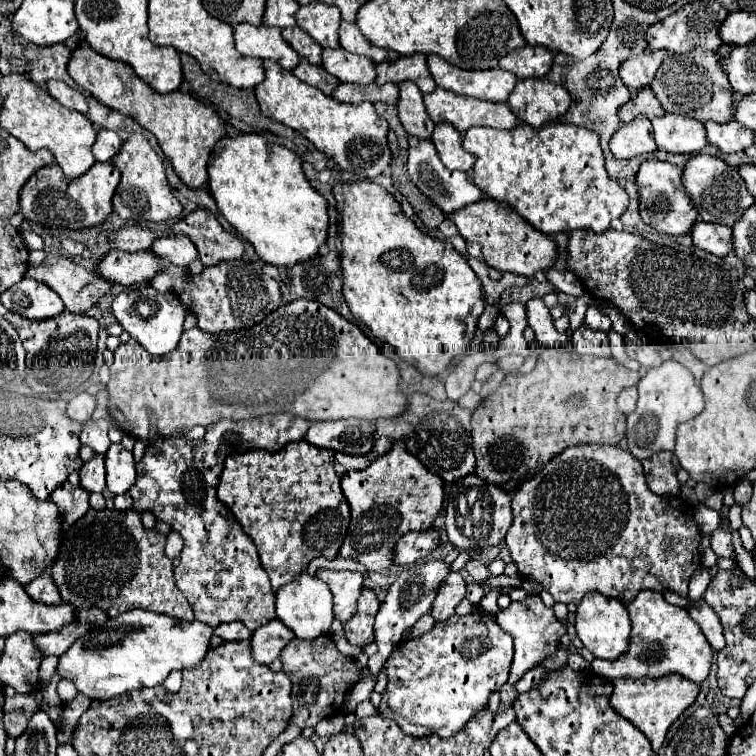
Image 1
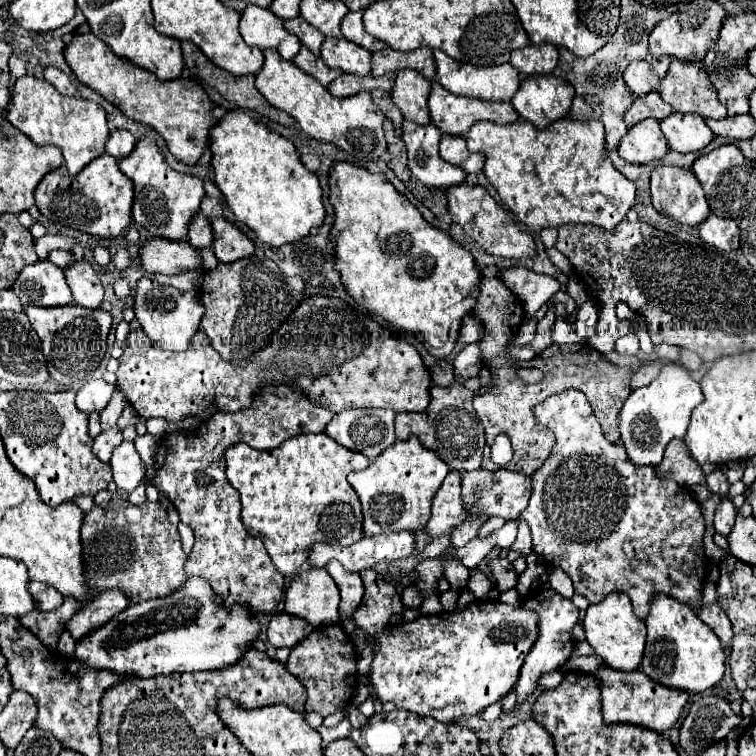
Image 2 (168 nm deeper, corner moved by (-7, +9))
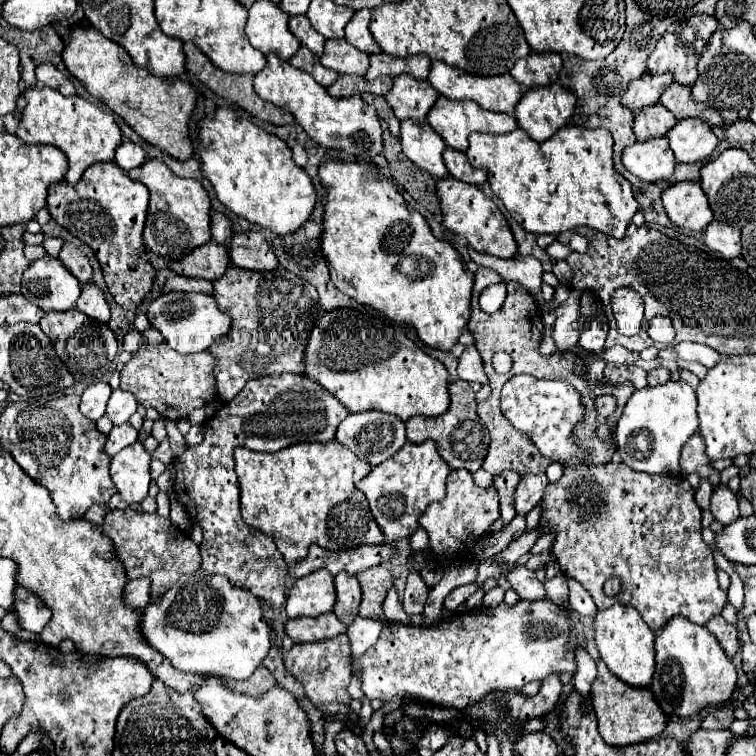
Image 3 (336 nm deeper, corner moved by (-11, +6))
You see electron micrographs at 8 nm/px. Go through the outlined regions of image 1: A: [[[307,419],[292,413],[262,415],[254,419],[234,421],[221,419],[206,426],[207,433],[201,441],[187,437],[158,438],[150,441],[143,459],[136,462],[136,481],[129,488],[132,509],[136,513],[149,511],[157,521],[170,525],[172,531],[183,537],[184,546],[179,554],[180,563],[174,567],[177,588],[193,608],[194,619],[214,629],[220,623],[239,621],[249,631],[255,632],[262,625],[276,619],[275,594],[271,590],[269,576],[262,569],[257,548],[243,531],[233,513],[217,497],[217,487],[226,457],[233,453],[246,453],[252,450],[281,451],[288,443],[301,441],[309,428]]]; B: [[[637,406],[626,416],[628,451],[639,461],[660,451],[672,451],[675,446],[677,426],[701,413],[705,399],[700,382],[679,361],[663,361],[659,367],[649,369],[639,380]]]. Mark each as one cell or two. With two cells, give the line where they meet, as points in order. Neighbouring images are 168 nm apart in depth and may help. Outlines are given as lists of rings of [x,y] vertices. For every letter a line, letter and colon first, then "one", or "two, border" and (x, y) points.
A: one
B: one

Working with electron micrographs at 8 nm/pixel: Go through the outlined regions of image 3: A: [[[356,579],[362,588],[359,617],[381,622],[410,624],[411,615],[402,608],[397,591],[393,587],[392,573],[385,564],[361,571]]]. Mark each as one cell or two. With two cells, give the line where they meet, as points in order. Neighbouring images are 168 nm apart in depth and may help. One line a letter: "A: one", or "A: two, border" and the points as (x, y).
A: two, border (392, 587), (387, 591), (388, 594), (382, 604), (383, 615), (387, 621)

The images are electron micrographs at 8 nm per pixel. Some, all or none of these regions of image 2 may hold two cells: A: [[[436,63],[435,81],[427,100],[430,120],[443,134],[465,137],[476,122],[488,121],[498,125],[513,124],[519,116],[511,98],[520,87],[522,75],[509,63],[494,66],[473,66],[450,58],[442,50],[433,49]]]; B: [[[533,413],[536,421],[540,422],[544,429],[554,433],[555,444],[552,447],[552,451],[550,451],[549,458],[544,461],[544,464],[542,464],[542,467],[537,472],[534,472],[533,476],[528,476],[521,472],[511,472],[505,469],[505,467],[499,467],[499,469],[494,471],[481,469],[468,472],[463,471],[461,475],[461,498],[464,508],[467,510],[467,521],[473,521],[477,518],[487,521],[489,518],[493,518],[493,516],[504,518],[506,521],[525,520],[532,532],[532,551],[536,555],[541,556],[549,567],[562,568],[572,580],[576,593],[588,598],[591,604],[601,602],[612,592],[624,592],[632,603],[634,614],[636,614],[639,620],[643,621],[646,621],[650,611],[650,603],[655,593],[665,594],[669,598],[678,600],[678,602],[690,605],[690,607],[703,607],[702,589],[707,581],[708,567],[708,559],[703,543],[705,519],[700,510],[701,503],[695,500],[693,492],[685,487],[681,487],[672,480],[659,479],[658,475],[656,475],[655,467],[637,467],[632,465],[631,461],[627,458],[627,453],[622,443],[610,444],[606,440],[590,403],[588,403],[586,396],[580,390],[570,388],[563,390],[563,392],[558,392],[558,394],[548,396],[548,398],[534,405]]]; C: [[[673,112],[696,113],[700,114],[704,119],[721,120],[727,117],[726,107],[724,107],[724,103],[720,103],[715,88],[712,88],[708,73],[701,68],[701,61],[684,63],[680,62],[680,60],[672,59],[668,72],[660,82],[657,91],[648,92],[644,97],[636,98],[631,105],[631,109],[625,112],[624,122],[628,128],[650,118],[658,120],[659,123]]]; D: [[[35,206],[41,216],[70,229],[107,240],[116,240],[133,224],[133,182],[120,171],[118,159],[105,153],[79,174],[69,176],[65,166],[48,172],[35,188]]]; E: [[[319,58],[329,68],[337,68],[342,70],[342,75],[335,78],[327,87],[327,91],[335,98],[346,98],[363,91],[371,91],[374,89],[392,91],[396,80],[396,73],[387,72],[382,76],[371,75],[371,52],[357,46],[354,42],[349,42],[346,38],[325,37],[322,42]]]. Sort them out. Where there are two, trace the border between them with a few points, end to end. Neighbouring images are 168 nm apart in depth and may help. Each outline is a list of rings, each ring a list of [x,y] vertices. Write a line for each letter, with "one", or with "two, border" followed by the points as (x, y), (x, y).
A: two, border (435, 81), (458, 95), (488, 101), (507, 101), (510, 103)
B: two, border (531, 476), (531, 491), (528, 503), (519, 514), (519, 518)
C: two, border (657, 91), (665, 101), (673, 111)
D: one
E: two, border (343, 73), (357, 74), (370, 75)

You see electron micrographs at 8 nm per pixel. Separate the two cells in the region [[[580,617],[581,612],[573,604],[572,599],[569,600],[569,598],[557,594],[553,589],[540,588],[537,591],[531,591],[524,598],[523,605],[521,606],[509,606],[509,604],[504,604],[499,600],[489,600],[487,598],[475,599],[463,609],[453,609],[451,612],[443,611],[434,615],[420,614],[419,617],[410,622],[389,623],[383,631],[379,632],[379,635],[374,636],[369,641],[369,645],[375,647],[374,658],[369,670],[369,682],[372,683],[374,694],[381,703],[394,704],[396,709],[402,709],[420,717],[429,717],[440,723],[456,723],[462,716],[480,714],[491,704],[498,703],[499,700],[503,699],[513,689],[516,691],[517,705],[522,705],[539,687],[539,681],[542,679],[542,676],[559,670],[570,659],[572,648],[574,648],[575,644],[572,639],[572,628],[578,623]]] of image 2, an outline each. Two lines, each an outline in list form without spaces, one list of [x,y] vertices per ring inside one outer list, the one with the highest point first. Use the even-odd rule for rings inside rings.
[[[540,588],[537,591],[531,591],[524,598],[523,607],[538,614],[539,636],[521,668],[520,679],[515,686],[517,705],[522,705],[526,699],[529,699],[539,687],[542,676],[559,670],[570,659],[575,644],[572,639],[572,628],[581,617],[581,612],[573,604],[572,599],[569,600],[557,594],[553,589]]]
[[[475,599],[463,609],[434,615],[420,614],[410,622],[389,623],[369,641],[369,645],[375,647],[369,682],[381,703],[394,704],[396,709],[440,723],[456,723],[462,716],[480,714],[515,689],[521,668],[538,636],[536,612],[523,605],[509,606],[499,600]]]

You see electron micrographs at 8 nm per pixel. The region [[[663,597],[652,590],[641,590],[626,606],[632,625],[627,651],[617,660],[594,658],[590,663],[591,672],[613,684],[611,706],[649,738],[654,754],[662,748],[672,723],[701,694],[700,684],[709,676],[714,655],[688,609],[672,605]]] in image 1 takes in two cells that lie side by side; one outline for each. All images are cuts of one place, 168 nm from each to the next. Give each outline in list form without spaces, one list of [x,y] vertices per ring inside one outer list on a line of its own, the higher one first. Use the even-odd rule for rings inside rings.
[[[644,589],[627,604],[632,625],[627,651],[617,660],[594,658],[590,663],[591,672],[611,682],[619,678],[636,680],[642,677],[662,677],[668,676],[669,673],[677,673],[694,684],[702,684],[705,681],[712,667],[713,649],[701,628],[691,620],[688,609],[672,605],[663,597],[661,593]]]
[[[677,673],[655,678],[642,677],[642,679],[636,680],[619,678],[614,679],[612,684],[614,689],[610,698],[611,706],[649,738],[654,754],[657,754],[662,748],[667,730],[672,723],[679,719],[701,694],[700,684],[694,684],[691,680],[678,676]]]

